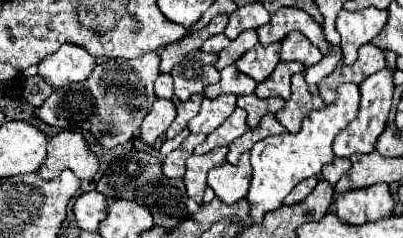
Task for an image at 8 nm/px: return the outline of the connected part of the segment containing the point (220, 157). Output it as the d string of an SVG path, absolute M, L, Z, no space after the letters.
M218 147L218 149L212 149L210 153L204 153L204 155L190 155L190 159L186 161L184 185L186 185L188 195L196 203L202 203L208 169L222 165L226 161L226 153L228 153L228 147Z

